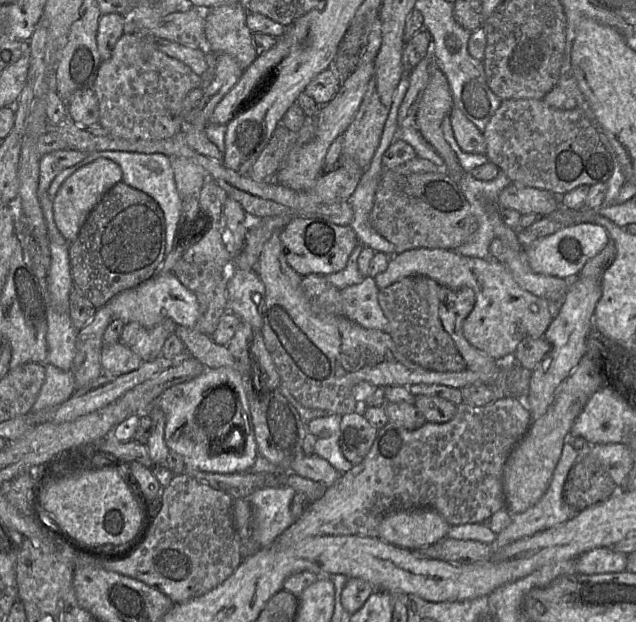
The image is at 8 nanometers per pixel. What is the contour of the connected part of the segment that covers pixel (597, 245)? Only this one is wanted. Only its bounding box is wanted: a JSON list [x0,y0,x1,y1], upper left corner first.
[524,222,609,281]

